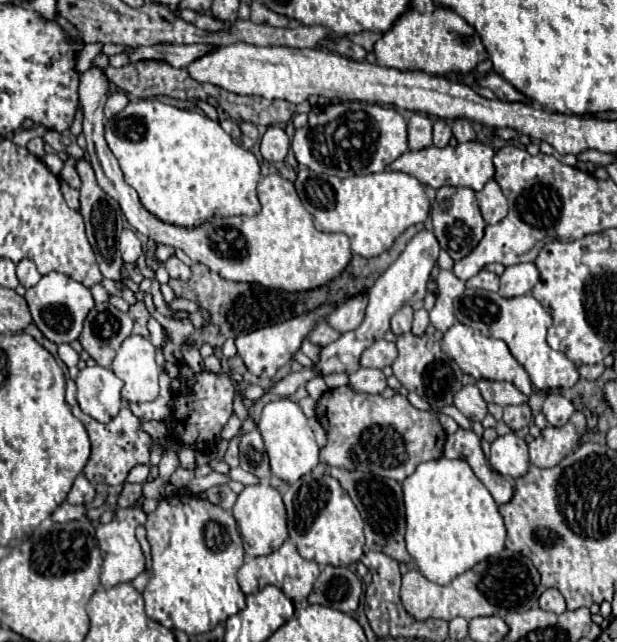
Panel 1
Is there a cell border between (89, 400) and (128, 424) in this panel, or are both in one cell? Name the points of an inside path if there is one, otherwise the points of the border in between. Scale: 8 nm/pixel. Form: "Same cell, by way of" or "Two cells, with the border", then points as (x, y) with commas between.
Two cells, with the border (75, 380), (77, 401), (82, 412), (98, 422), (110, 422), (112, 418), (118, 415), (123, 403)

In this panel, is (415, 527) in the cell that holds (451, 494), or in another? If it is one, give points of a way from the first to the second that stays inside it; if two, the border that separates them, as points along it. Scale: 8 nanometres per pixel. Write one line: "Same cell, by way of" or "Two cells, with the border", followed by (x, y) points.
Same cell, by way of (425, 523)

